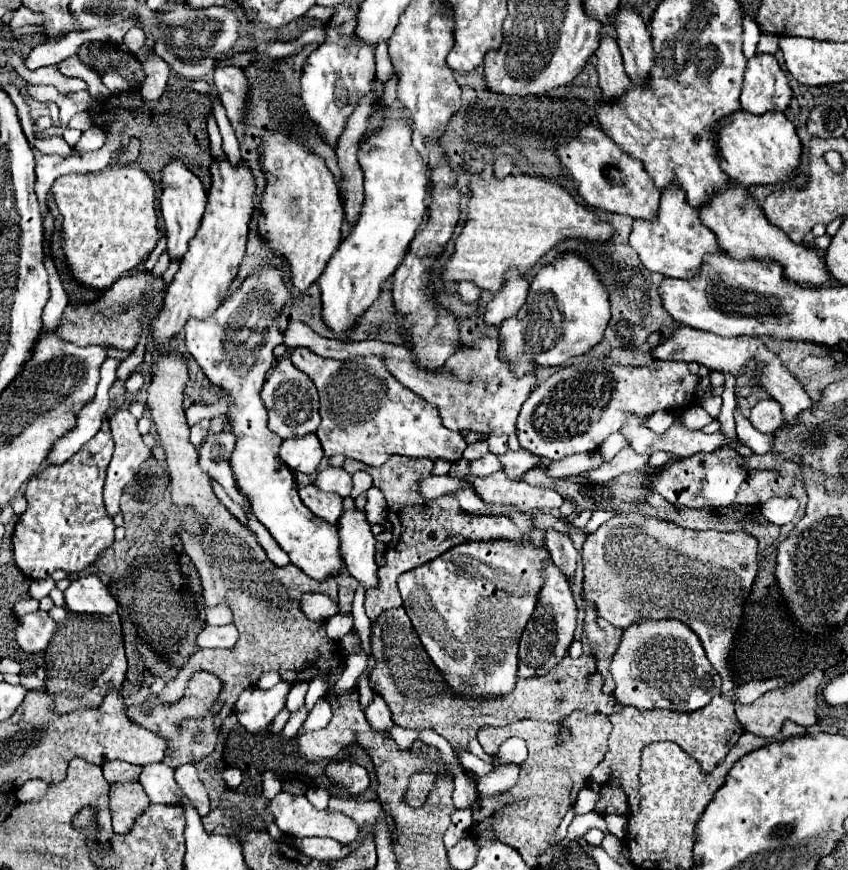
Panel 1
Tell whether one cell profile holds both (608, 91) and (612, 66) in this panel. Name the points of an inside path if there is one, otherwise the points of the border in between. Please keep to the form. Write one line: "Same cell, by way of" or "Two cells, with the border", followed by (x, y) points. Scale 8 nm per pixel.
Same cell, by way of (616, 79)

